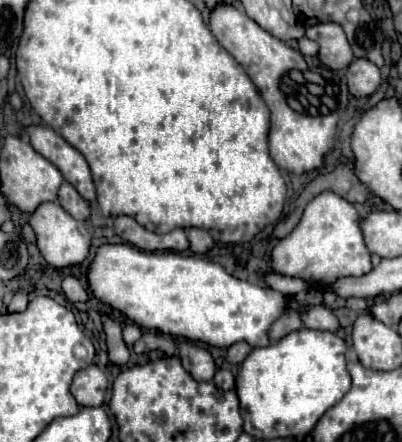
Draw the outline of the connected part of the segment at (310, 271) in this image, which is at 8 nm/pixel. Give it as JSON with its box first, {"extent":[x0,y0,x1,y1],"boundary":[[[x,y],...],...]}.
{"extent":[273,192,371,282],"boundary":[[[321,192],[303,212],[297,228],[279,240],[273,248],[273,270],[285,276],[299,276],[311,282],[333,282],[341,276],[363,276],[371,272],[371,254],[363,242],[361,216],[351,202],[333,194]]]}

